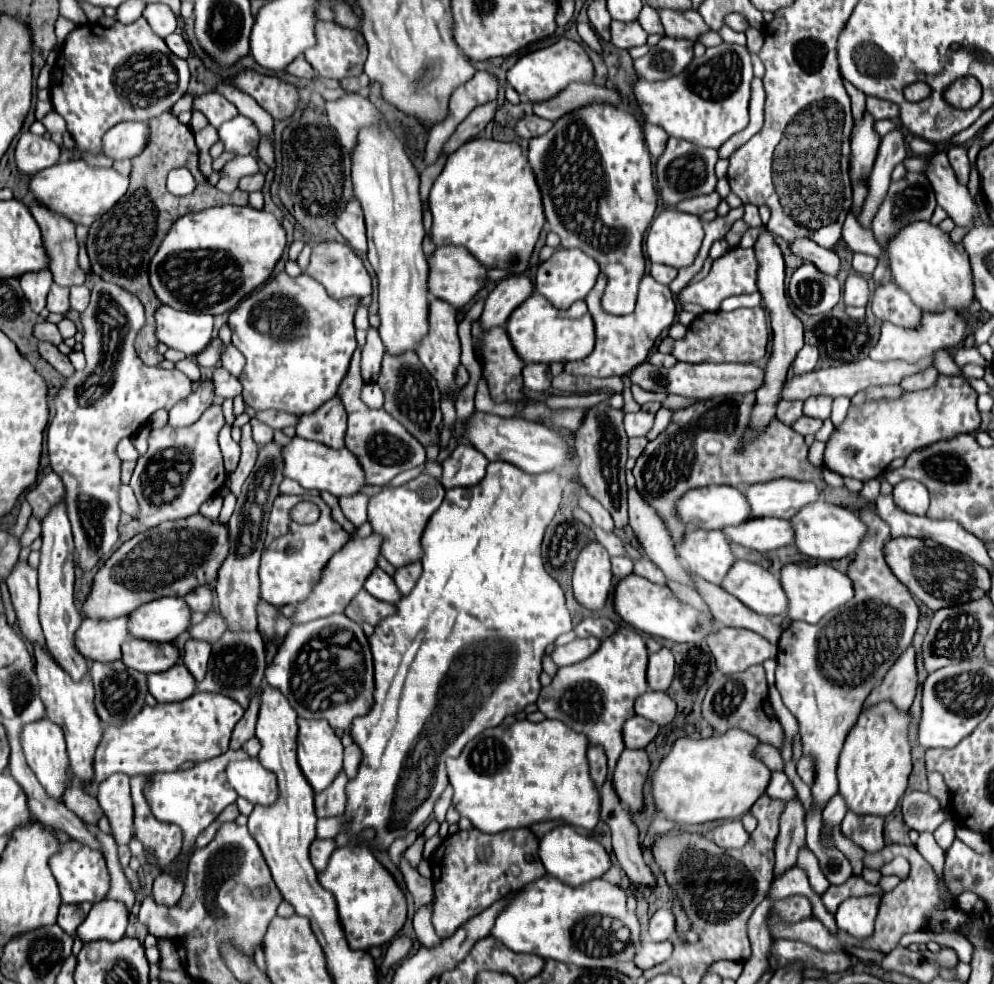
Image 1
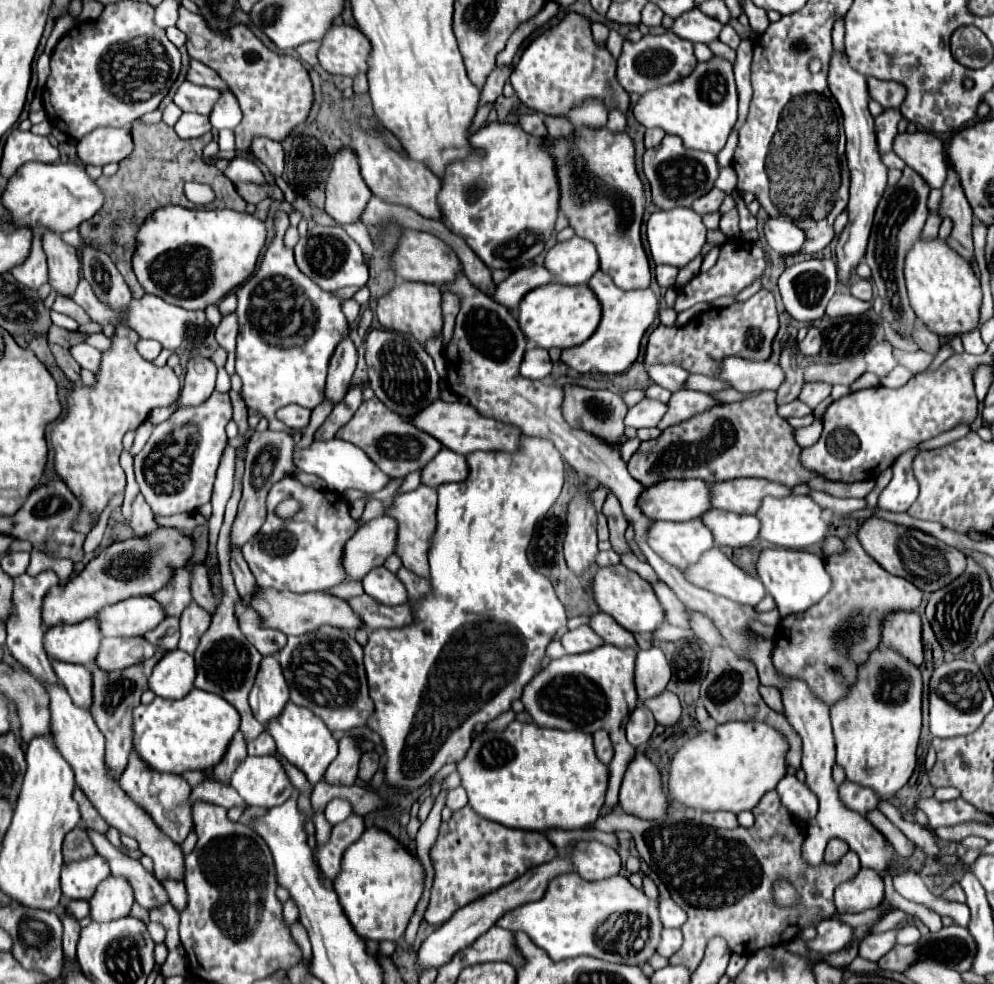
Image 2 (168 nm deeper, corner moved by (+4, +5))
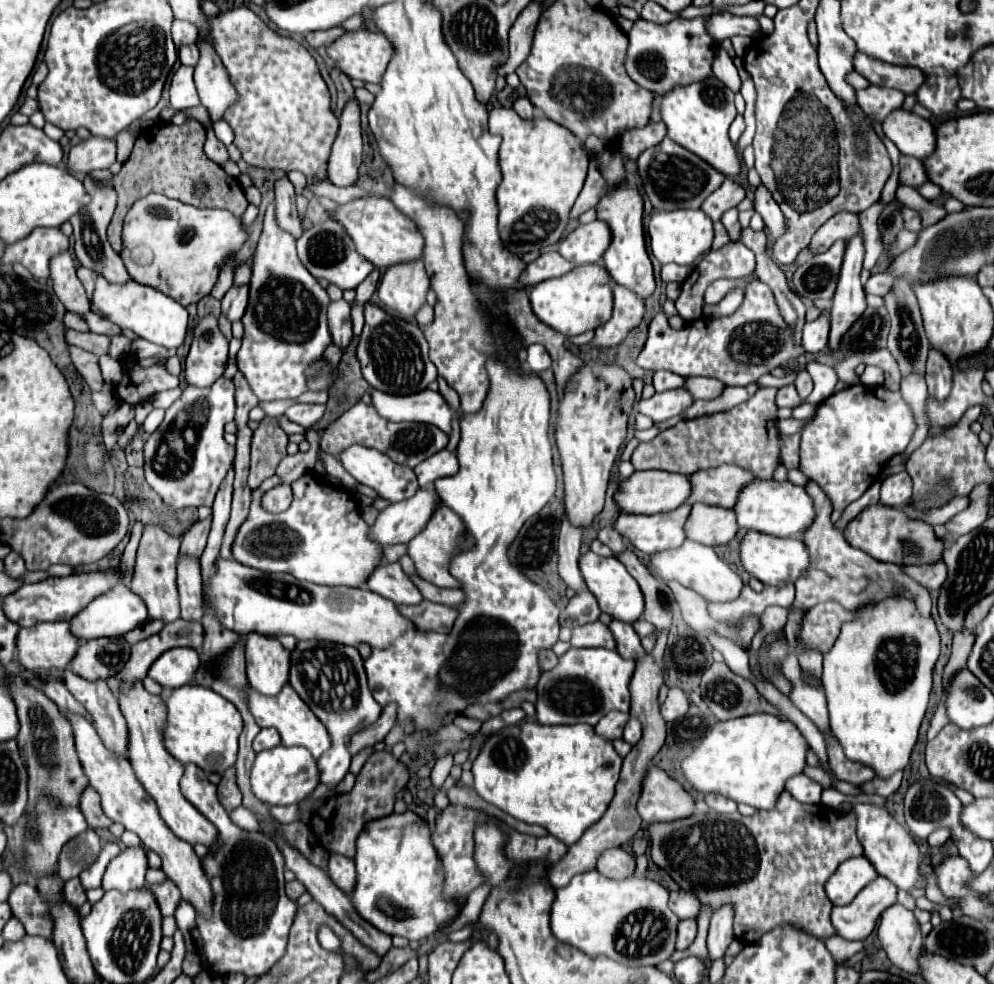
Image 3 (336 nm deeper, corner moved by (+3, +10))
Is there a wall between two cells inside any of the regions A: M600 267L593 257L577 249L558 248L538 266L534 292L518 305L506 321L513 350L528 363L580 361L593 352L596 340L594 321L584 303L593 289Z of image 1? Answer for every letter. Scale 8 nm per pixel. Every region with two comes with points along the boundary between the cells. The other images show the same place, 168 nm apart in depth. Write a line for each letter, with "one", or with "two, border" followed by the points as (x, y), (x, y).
A: two, border (534, 292), (539, 292), (552, 306), (561, 310), (579, 299), (583, 300)

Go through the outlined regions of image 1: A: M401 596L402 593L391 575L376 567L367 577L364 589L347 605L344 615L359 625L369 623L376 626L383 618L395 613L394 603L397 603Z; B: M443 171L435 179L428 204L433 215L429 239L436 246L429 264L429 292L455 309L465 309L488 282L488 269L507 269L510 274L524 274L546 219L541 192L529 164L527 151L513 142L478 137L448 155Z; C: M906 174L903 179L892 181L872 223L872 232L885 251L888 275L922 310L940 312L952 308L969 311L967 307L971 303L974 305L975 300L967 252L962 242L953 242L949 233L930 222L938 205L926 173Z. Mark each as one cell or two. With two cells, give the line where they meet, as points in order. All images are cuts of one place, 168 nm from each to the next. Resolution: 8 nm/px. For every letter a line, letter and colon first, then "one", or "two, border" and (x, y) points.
A: two, border (364, 589), (377, 598), (393, 604)
B: two, border (436, 247), (447, 244), (460, 245), (488, 268)
C: two, border (929, 221), (920, 219), (905, 223), (885, 242), (885, 250)

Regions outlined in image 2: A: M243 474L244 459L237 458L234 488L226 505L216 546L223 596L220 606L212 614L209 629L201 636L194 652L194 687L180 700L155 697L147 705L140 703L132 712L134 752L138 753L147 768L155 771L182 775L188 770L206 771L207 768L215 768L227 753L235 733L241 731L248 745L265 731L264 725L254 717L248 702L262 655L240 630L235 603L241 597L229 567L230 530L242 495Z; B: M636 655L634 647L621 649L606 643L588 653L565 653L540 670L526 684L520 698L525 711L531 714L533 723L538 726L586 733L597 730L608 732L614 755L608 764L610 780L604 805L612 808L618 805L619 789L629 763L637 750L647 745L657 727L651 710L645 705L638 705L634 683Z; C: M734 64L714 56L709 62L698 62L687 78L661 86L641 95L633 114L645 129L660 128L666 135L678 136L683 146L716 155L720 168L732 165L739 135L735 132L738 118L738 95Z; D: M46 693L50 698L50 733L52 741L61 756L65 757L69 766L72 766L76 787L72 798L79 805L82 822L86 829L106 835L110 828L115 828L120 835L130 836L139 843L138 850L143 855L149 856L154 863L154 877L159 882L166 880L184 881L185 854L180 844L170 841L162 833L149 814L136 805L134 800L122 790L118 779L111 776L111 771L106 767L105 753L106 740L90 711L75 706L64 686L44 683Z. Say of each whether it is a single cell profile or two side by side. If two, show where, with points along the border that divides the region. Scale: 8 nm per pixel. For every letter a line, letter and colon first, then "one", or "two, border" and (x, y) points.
A: two, border (194, 687), (218, 694), (226, 699), (239, 715), (240, 730)
B: two, border (637, 704), (625, 722), (624, 727), (626, 740), (636, 750)
C: two, border (734, 131), (727, 136), (724, 146), (715, 154)
D: two, border (76, 787), (82, 791), (100, 817), (112, 827)

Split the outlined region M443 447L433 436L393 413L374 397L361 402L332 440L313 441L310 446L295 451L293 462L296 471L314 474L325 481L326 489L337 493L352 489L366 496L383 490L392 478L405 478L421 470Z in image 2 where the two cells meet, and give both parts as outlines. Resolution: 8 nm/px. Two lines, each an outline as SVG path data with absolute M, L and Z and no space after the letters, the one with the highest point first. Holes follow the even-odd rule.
M377 397L363 400L352 418L335 433L334 438L361 448L378 469L390 478L405 478L408 474L421 470L444 447L433 436L409 423L408 419L393 413Z
M334 437L332 440L313 441L310 446L295 451L293 462L296 471L316 475L325 481L326 489L337 493L344 493L344 491L352 489L364 492L365 496L373 495L374 492L383 490L392 479L382 473L381 469L378 469L378 466L361 448Z

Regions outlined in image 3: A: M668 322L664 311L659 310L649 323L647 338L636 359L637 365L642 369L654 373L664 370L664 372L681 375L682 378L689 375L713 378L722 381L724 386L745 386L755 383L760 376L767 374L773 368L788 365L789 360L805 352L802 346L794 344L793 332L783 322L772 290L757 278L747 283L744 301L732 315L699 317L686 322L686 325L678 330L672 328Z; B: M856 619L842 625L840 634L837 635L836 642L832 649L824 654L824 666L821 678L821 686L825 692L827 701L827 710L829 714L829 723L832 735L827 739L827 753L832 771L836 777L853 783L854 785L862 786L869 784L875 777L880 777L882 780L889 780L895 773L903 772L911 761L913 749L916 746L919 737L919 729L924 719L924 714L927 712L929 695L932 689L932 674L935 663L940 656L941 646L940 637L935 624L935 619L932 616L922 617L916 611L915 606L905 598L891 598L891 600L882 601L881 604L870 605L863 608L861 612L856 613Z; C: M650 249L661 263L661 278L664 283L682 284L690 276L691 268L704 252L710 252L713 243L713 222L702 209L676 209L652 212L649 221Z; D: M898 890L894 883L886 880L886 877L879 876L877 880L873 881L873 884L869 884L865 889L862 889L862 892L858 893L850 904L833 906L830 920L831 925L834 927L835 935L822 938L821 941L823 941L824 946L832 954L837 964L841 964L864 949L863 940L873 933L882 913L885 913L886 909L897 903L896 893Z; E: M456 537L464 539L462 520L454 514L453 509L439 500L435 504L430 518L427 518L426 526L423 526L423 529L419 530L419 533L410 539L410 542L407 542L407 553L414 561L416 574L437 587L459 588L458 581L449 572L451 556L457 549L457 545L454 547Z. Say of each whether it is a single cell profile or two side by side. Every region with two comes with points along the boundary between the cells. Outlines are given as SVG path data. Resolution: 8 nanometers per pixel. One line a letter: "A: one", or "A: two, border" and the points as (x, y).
A: one
B: two, border (832, 734), (848, 758), (871, 768), (876, 776)
C: two, border (661, 265), (668, 262), (676, 262), (691, 267)
D: two, border (835, 934), (848, 940), (858, 939), (862, 942)
E: one

